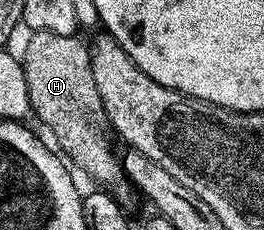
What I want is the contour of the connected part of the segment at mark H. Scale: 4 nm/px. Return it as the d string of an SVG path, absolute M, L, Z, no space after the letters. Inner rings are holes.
M38 31L29 34L27 37L29 39L28 44L24 47L24 55L22 54L22 66L24 68L26 85L28 86L32 115L35 118L40 118L56 134L56 139L60 142L61 147L59 147L59 150L67 156L70 163L70 158L72 158L73 164L71 163L71 166L77 172L79 172L78 170L85 171L96 182L93 184L103 185L105 188L112 189L116 182L125 178L124 168L121 156L112 152L112 143L104 136L104 127L106 131L104 106L98 97L98 89L94 85L92 66L90 65L91 52L89 44L85 40L83 43L79 34L63 35L62 33Z

